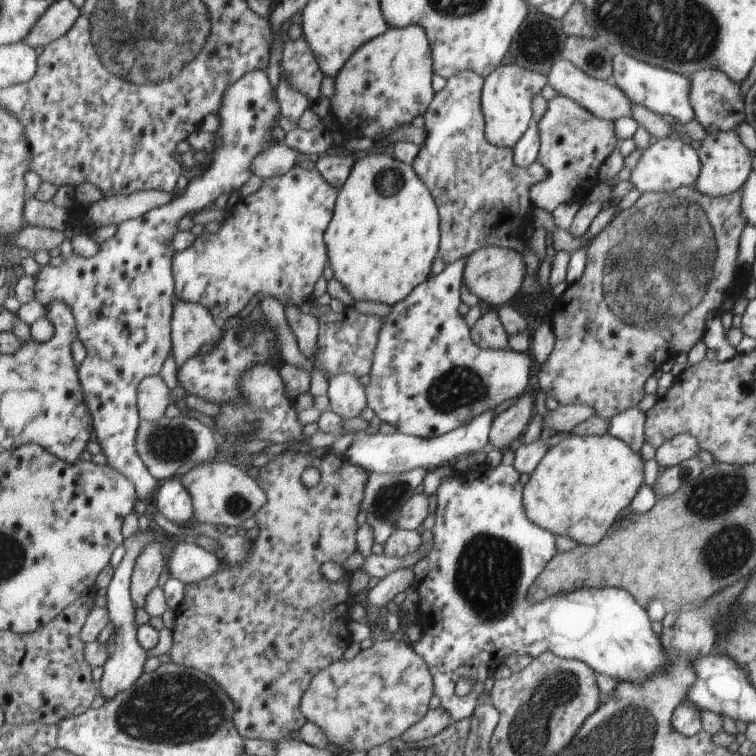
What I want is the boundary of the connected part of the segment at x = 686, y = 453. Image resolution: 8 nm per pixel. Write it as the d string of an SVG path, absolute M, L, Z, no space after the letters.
M682 433L663 442L662 446L656 449L655 460L660 466L668 469L696 457L699 450L697 438L694 438L694 435Z

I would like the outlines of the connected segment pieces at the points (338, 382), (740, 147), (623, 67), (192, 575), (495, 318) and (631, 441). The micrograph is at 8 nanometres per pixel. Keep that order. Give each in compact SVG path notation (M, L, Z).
M336 374L327 381L329 410L344 420L360 417L362 411L368 407L365 386L352 374Z
M736 130L707 134L698 148L698 158L702 162L701 171L694 186L702 193L711 197L726 196L740 191L752 170L750 150L740 142Z
M615 51L612 68L612 82L628 96L632 103L645 106L666 120L672 116L682 125L695 119L695 112L690 104L689 76L642 62L622 51Z
M181 539L180 543L170 549L171 553L166 562L170 578L176 578L183 584L210 578L220 570L218 557L196 543L186 543Z
M485 310L471 328L471 339L483 349L506 350L508 334L496 310Z
M630 407L619 412L614 418L608 420L610 428L608 433L614 438L626 442L634 452L639 452L644 440L644 424L646 412L638 407Z

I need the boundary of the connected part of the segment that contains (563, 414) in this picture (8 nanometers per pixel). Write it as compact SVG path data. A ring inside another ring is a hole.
M540 391L536 396L535 413L543 417L542 430L544 428L553 429L557 432L570 432L582 421L592 418L594 408L580 405L559 405L554 410L549 410L545 404L547 396Z

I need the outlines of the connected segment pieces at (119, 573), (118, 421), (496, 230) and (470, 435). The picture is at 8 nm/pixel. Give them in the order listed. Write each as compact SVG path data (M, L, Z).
M140 530L134 536L126 538L126 542L123 542L126 554L124 554L122 561L114 569L113 578L106 590L106 610L108 610L110 622L114 626L116 634L114 634L114 646L112 645L110 648L110 658L106 660L106 664L103 666L103 675L100 680L101 686L99 691L103 695L105 702L112 700L112 698L118 696L119 692L132 686L138 680L138 677L141 676L142 672L144 672L144 664L146 664L146 660L148 659L147 650L140 648L140 642L136 638L136 632L139 626L136 624L136 618L134 618L136 610L131 598L130 585L136 558L154 540L156 540L154 533L144 532L144 530Z
M253 70L246 73L234 85L226 90L220 106L220 126L214 132L219 143L214 143L210 152L212 159L206 159L204 172L188 182L184 193L172 199L166 206L154 208L135 219L128 219L117 226L113 237L98 246L98 252L90 258L70 256L59 266L41 267L35 280L35 300L42 306L48 306L54 300L62 300L74 314L78 331L78 340L86 348L86 357L77 369L78 380L82 383L86 406L94 416L94 432L98 438L102 454L107 458L106 465L114 468L134 483L138 498L144 503L152 500L160 482L144 466L144 461L136 450L137 433L141 426L141 415L136 408L136 394L144 378L160 374L162 364L170 352L170 320L173 320L172 296L174 296L174 279L172 278L172 260L176 250L170 246L171 237L178 234L178 223L184 216L207 210L221 195L232 194L248 181L254 174L250 162L276 144L272 138L272 128L276 128L282 118L280 105L277 102L275 86L270 84L266 71Z
M465 70L447 78L444 90L435 93L428 110L423 114L426 140L419 147L416 160L411 165L416 176L421 178L428 187L439 212L441 237L437 256L442 258L444 264L448 266L460 258L469 257L481 246L499 246L516 250L527 264L526 276L515 301L522 300L524 304L521 309L528 312L530 316L536 316L549 305L551 298L555 295L555 289L550 282L547 287L540 284L538 276L540 260L529 250L528 242L522 243L524 236L520 235L520 232L522 228L524 230L524 226L533 224L532 214L535 208L529 200L529 190L530 186L545 178L546 169L537 160L526 168L516 166L512 147L504 149L486 140L485 120L481 109L483 82L484 78L471 70Z
M494 409L488 410L488 412L472 418L468 424L434 438L416 438L416 436L402 433L367 434L364 431L358 431L343 458L351 465L360 466L362 470L367 470L368 473L390 474L394 472L400 474L420 468L426 468L426 472L428 472L432 468L453 463L459 456L488 449L489 432L494 416L496 416Z

